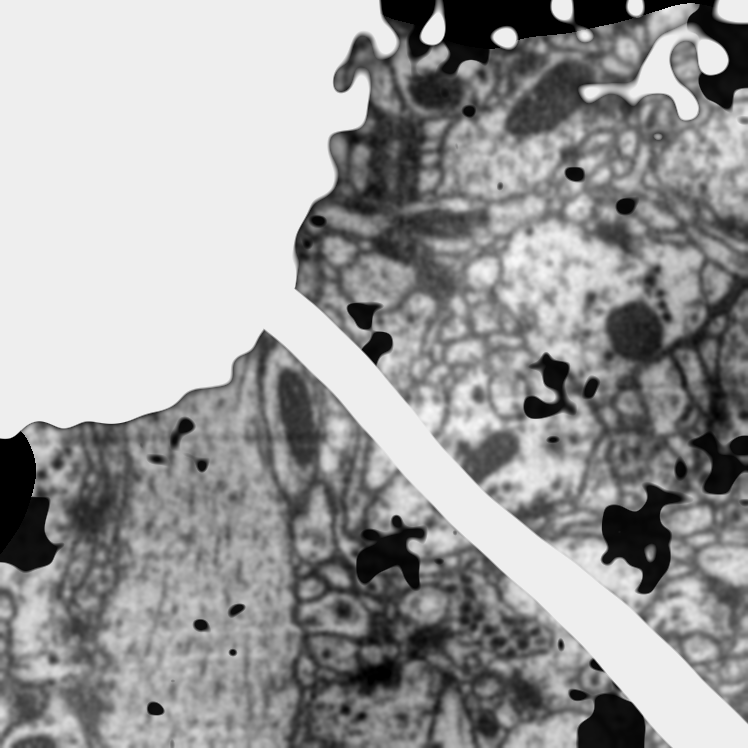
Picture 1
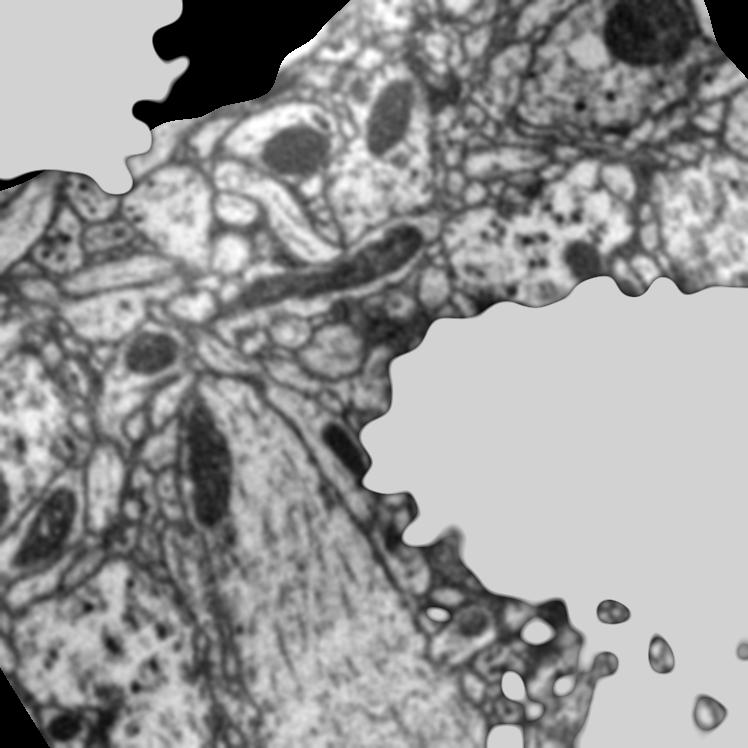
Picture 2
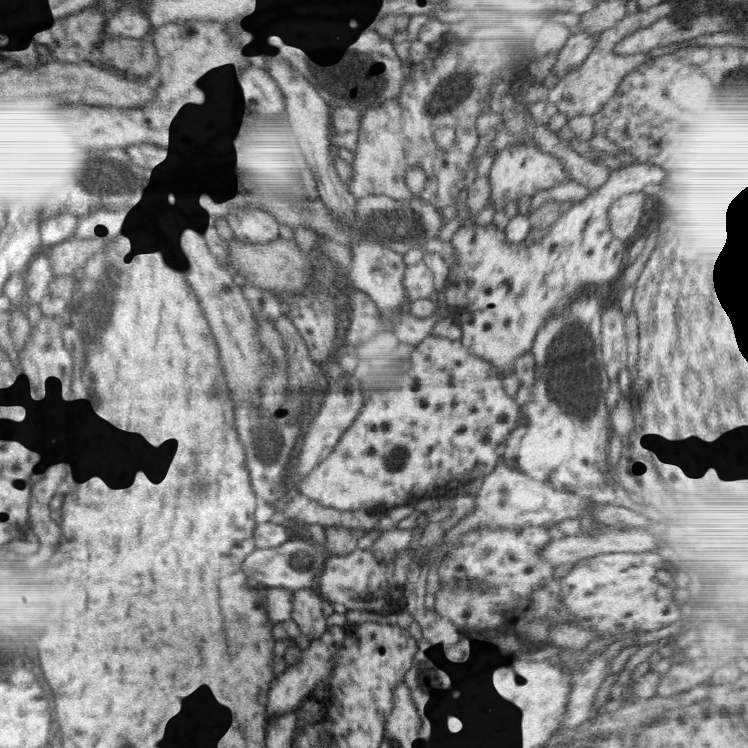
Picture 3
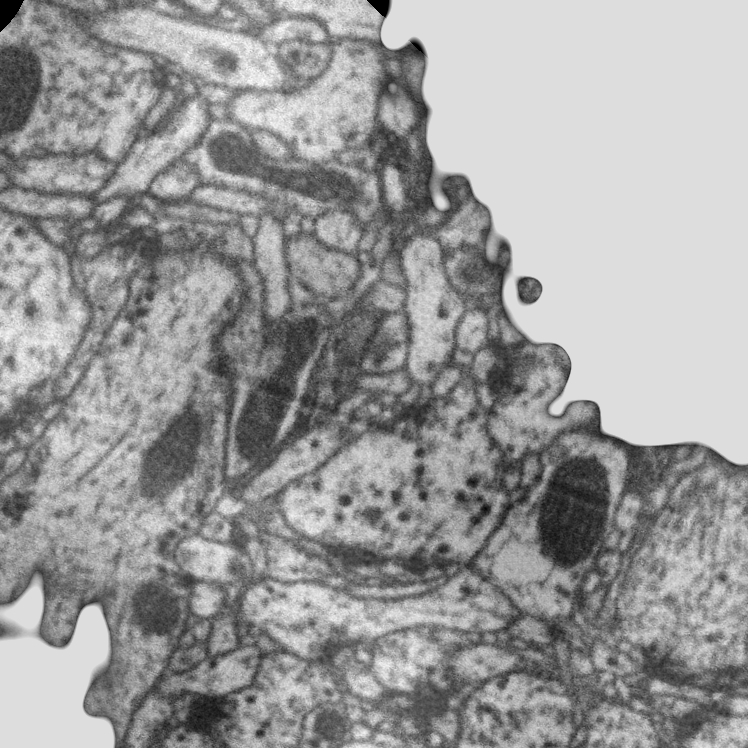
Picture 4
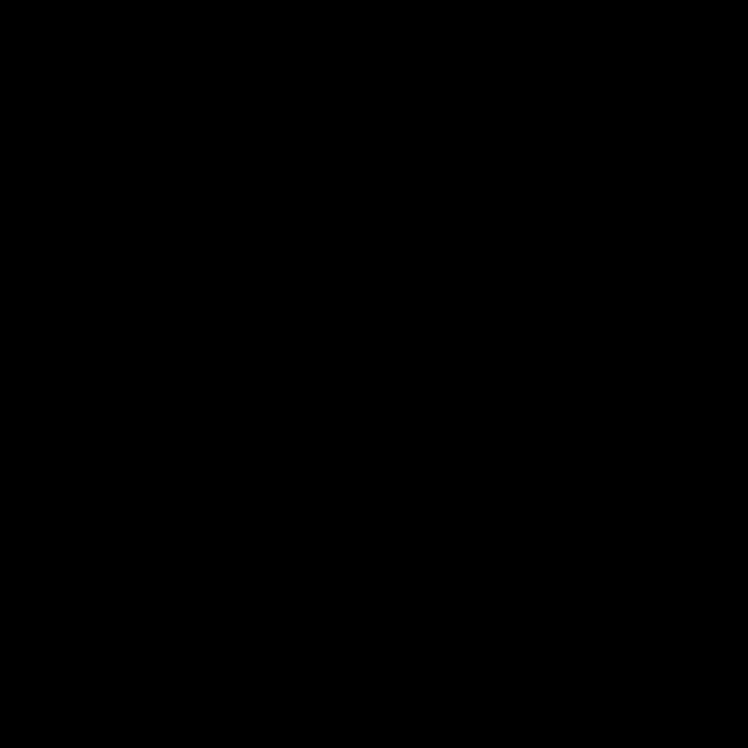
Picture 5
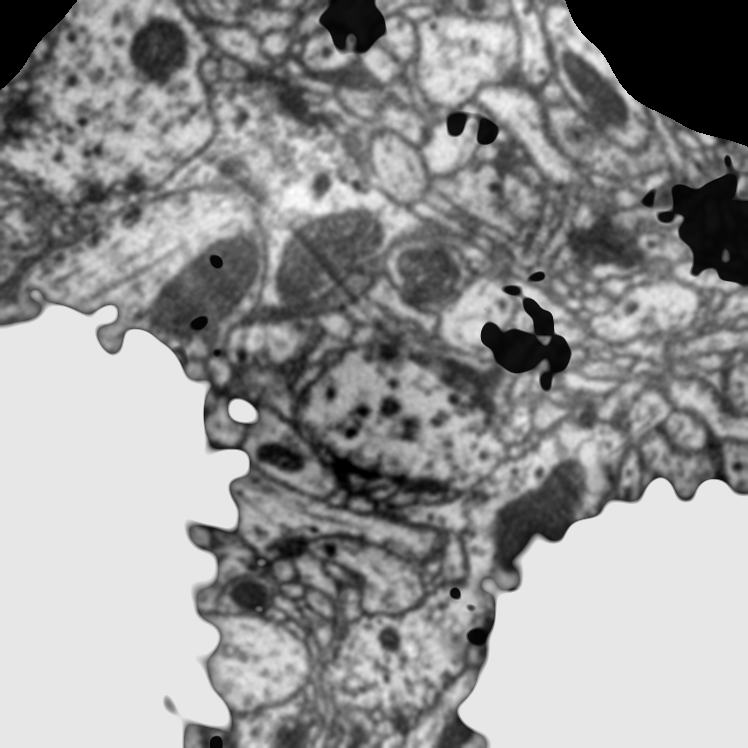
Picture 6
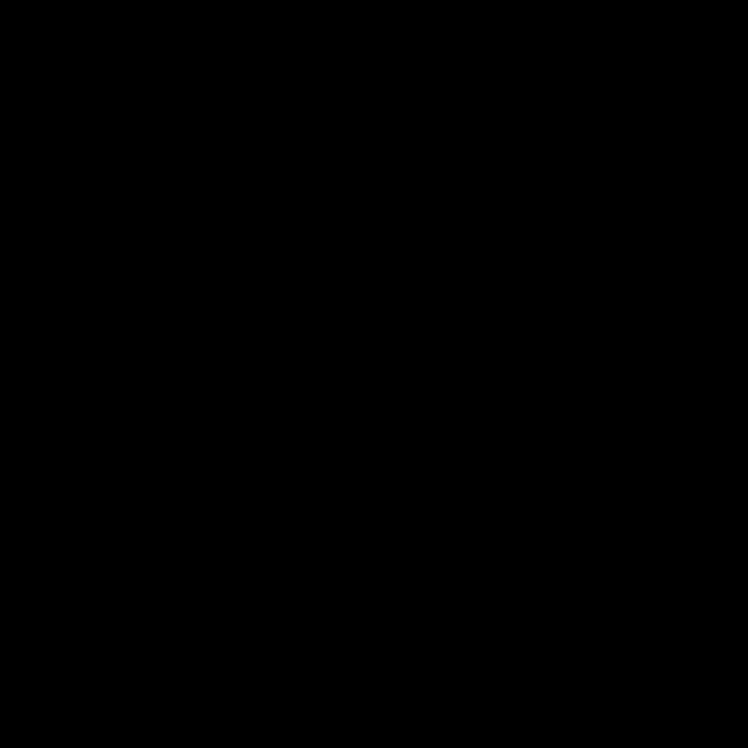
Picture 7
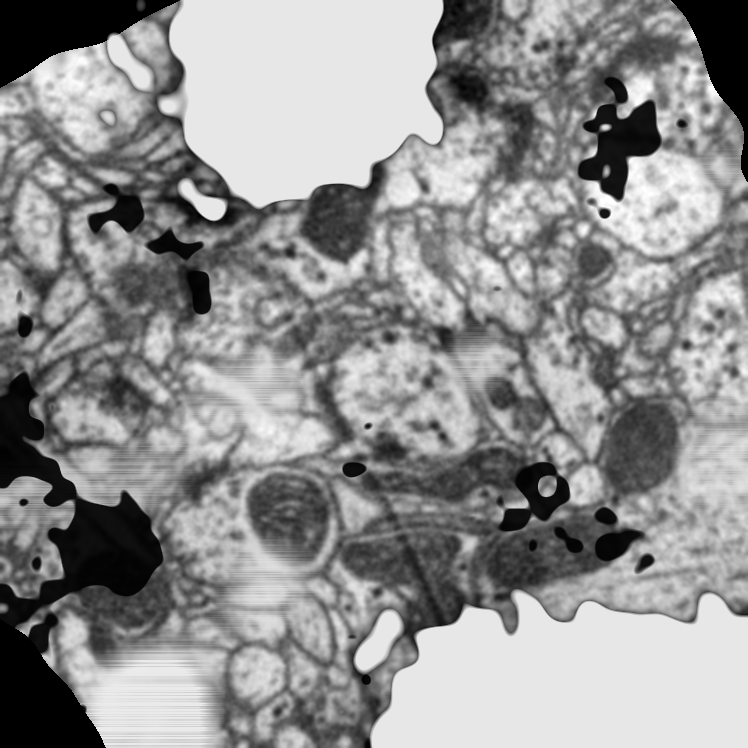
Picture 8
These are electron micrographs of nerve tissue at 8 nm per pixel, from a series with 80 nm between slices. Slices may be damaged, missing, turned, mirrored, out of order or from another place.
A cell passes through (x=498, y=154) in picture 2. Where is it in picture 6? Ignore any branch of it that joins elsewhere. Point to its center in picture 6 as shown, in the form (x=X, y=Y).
(x=668, y=306)

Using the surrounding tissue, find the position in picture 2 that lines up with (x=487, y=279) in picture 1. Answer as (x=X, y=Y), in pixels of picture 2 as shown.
(x=441, y=287)

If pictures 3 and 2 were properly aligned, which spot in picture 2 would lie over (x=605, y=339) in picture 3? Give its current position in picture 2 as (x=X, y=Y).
(x=647, y=277)

